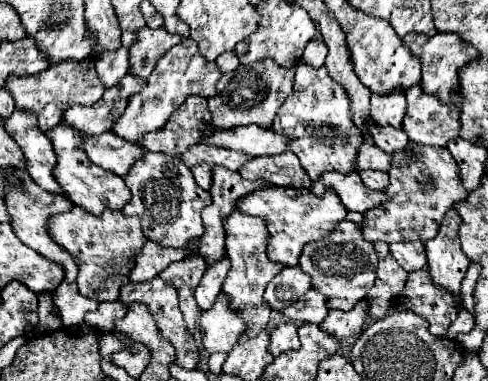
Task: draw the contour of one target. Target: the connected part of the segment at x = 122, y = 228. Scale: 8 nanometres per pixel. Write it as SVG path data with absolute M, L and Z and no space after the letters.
M73 206L69 212L51 216L47 232L55 244L59 244L75 258L79 266L81 296L93 298L97 302L113 302L119 298L119 288L129 282L135 258L147 242L147 238L141 232L139 218L129 218L121 212L105 212L103 216L91 216L79 206Z

